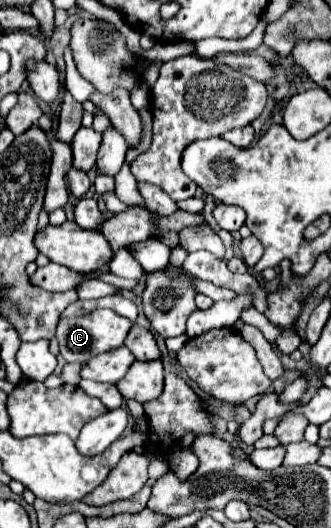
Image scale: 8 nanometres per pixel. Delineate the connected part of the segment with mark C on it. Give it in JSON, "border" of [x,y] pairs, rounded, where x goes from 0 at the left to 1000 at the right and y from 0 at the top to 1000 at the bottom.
{"border":[[[287,585],[275,593],[245,597],[245,600],[184,600],[172,612],[166,638],[178,646],[178,661],[184,661],[184,672],[196,676],[196,684],[257,688],[263,680],[275,680],[293,669],[366,657],[396,616],[402,612],[390,604],[360,600],[335,585]]]}

